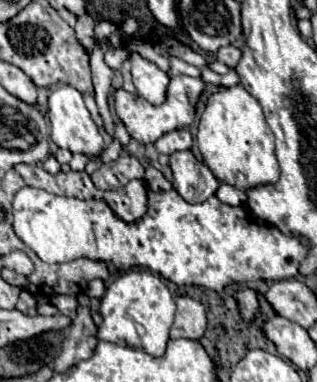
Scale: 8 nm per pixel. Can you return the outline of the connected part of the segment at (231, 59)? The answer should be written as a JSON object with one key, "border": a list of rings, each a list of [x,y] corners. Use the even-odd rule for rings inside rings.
{"border":[[[227,45],[227,47],[221,47],[221,49],[217,51],[217,59],[219,59],[221,63],[229,65],[229,67],[235,67],[235,65],[237,65],[237,61],[241,59],[241,51],[239,51],[237,47]]]}

